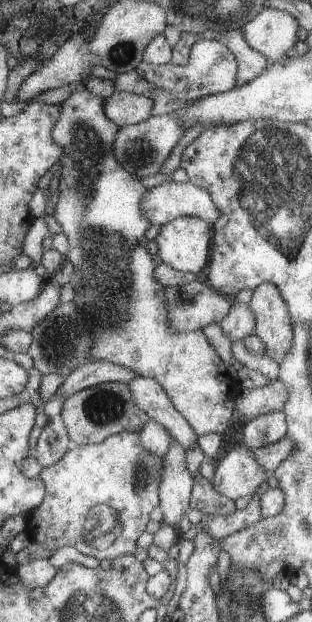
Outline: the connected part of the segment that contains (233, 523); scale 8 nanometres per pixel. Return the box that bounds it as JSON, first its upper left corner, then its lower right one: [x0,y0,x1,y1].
[197,494,263,541]

